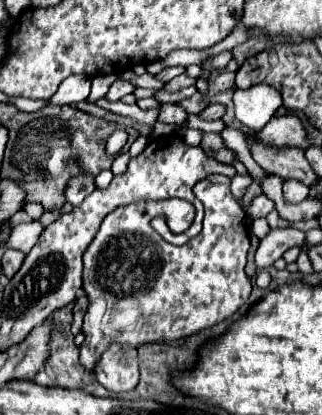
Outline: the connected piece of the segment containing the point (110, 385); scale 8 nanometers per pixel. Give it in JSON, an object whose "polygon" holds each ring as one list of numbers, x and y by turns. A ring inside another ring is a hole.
{"polygon":[[111,344,95,368,95,378,109,392,131,392,139,382,137,350]]}

